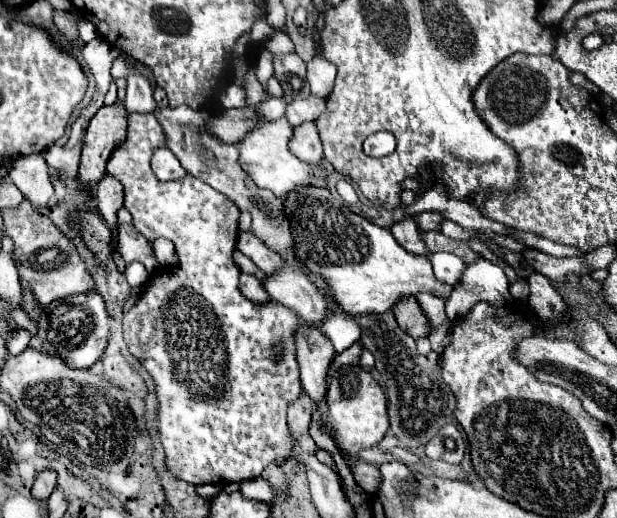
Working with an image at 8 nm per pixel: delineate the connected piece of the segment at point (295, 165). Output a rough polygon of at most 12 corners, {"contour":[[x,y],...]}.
{"contour":[[287,118],[263,122],[237,144],[239,162],[285,198],[327,186],[327,172],[291,154]]}

